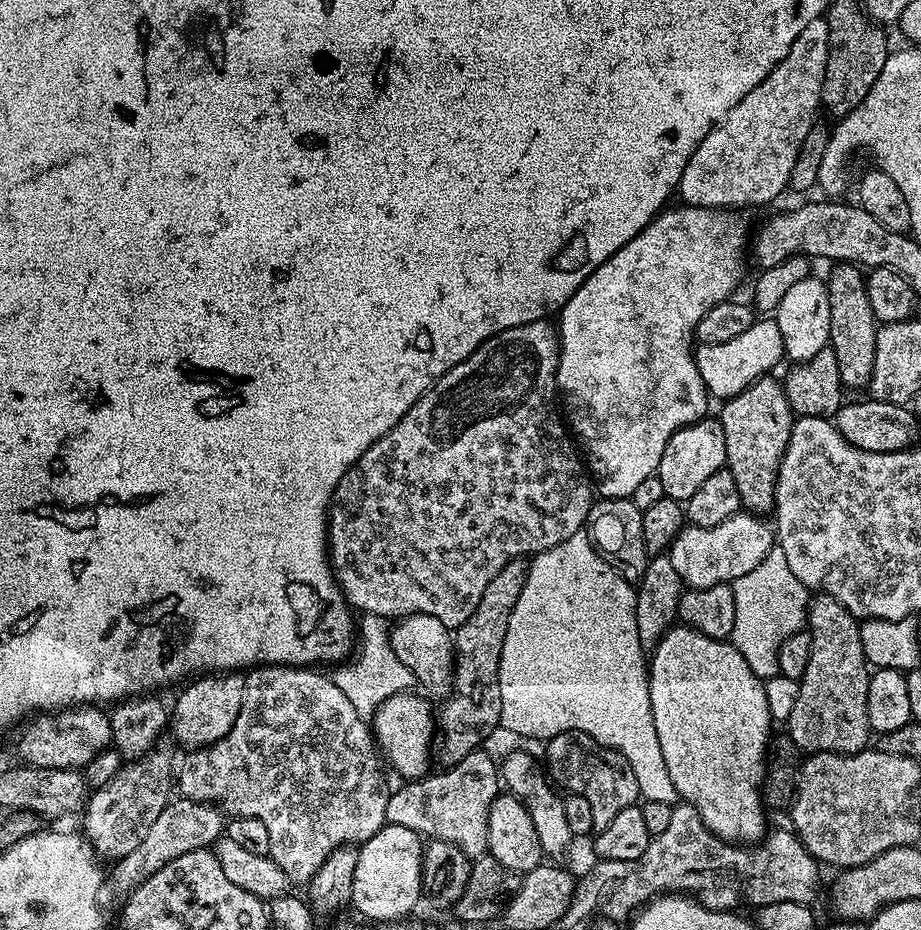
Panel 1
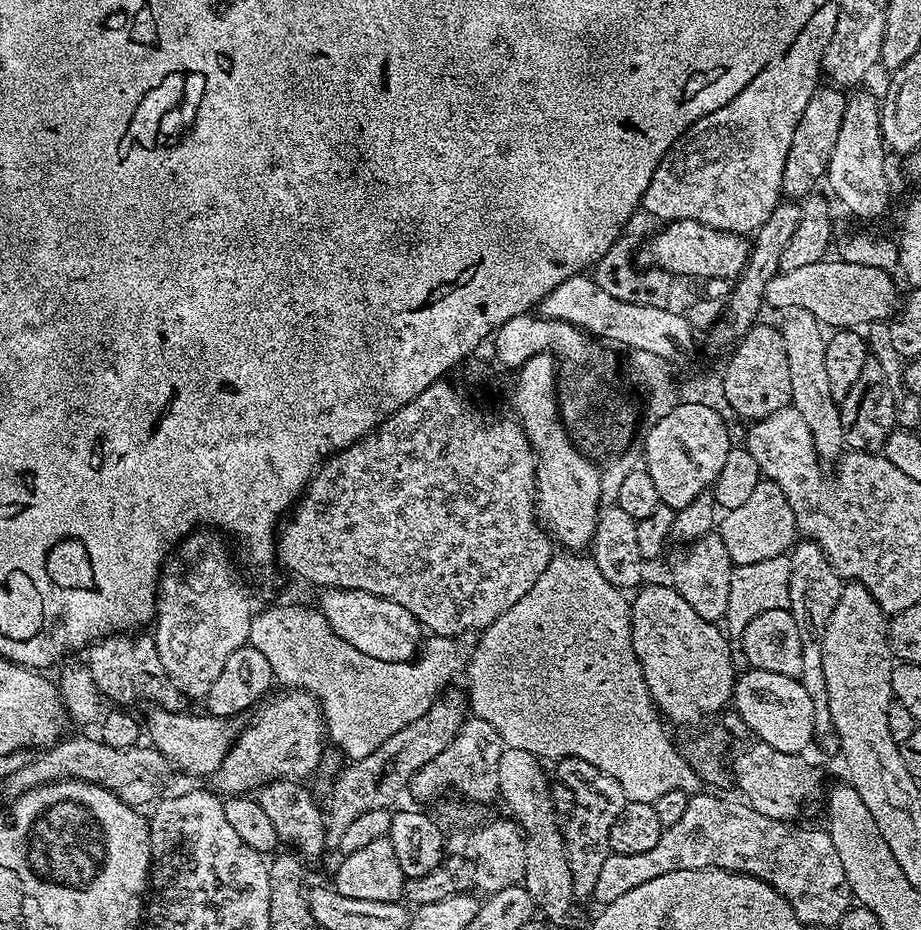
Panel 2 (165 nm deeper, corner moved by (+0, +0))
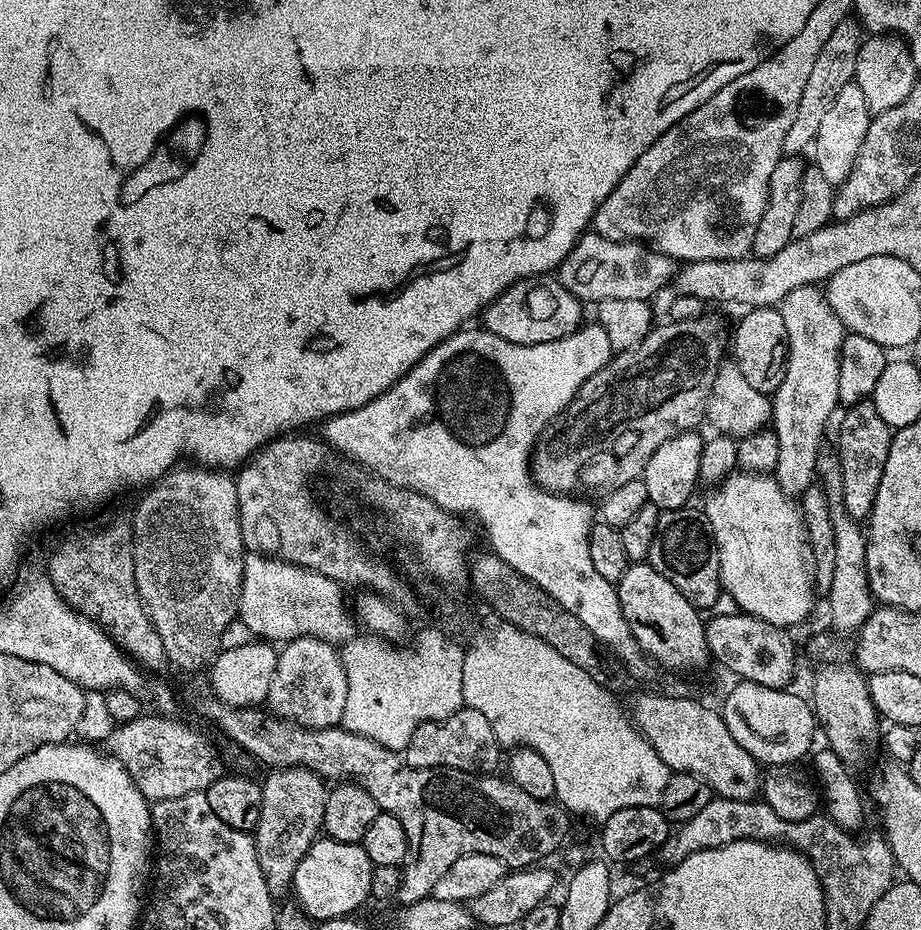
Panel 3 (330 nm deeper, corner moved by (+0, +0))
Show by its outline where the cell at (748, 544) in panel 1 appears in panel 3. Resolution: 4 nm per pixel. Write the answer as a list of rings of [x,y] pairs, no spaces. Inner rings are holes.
[[[814,284],[790,290],[778,307],[782,322],[786,322],[788,361],[782,386],[778,386],[771,397],[770,428],[776,433],[780,447],[774,479],[787,496],[799,498],[817,479],[818,459],[822,454],[820,438],[832,411],[840,404],[838,366],[846,329],[838,314],[833,312],[825,293]]]

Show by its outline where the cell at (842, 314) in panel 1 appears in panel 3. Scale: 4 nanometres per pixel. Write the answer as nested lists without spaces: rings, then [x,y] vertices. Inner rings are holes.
[[[871,399],[862,400],[859,404],[851,405],[848,412],[840,420],[840,452],[838,459],[842,470],[842,506],[846,508],[846,514],[857,522],[864,522],[871,517],[874,498],[878,494],[878,482],[882,482],[882,470],[886,466],[886,458],[890,454],[890,442],[893,429],[882,422],[878,410],[872,405]]]

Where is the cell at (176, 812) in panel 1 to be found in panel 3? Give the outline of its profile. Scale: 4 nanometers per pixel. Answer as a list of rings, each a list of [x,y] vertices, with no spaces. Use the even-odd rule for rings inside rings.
[[[299,636],[296,640],[287,641],[279,649],[274,682],[270,682],[270,694],[266,704],[277,716],[284,720],[293,720],[295,724],[303,724],[305,728],[335,728],[344,718],[347,689],[344,657],[338,651],[337,645],[317,636]]]

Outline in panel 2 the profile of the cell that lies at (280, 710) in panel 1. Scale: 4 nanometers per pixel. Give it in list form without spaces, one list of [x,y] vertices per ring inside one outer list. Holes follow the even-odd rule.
[[[156,706],[151,711],[148,724],[146,720],[146,736],[152,739],[151,747],[167,763],[169,760],[178,771],[188,776],[211,777],[215,774],[242,731],[241,725],[236,725],[237,721],[232,718],[207,714],[191,716],[188,712],[176,712],[180,710],[168,706]]]

